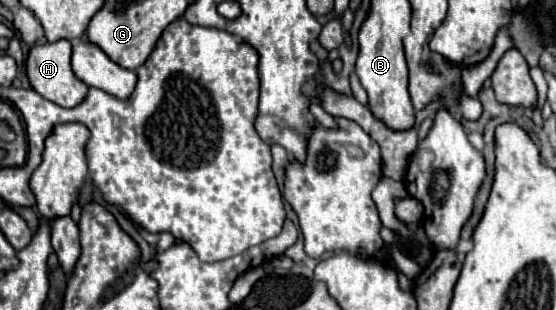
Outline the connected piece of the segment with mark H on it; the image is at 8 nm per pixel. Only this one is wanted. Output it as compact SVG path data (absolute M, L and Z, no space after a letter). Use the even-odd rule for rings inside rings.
M60 39L56 43L36 43L26 57L26 75L28 75L32 89L36 93L40 93L44 99L54 101L60 107L78 105L88 91L88 85L84 85L74 75L72 65L70 65L70 57L72 57L72 45L66 39Z

